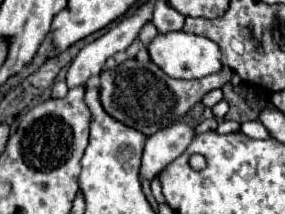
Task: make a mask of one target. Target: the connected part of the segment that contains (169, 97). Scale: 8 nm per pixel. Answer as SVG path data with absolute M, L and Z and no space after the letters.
M126 60L124 64L116 66L114 70L104 70L100 74L100 82L102 82L100 102L110 116L114 116L122 124L132 126L132 128L140 130L142 134L150 136L156 130L162 130L162 128L178 122L196 102L200 102L200 98L204 94L228 84L232 74L234 74L234 70L222 68L218 74L210 74L200 80L176 80L176 78L170 78L154 62Z

